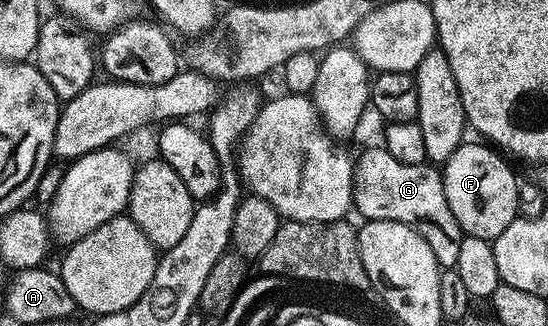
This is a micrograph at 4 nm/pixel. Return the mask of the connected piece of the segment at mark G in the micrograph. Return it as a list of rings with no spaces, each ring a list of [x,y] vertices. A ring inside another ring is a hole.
[[[385,146],[369,147],[361,156],[356,156],[353,165],[352,206],[362,215],[362,220],[386,219],[415,228],[423,241],[431,245],[438,267],[456,268],[463,232],[459,221],[455,221],[455,213],[451,213],[451,205],[447,205],[445,180],[436,166],[428,162],[403,165],[403,161],[395,161],[395,157],[387,153]]]

